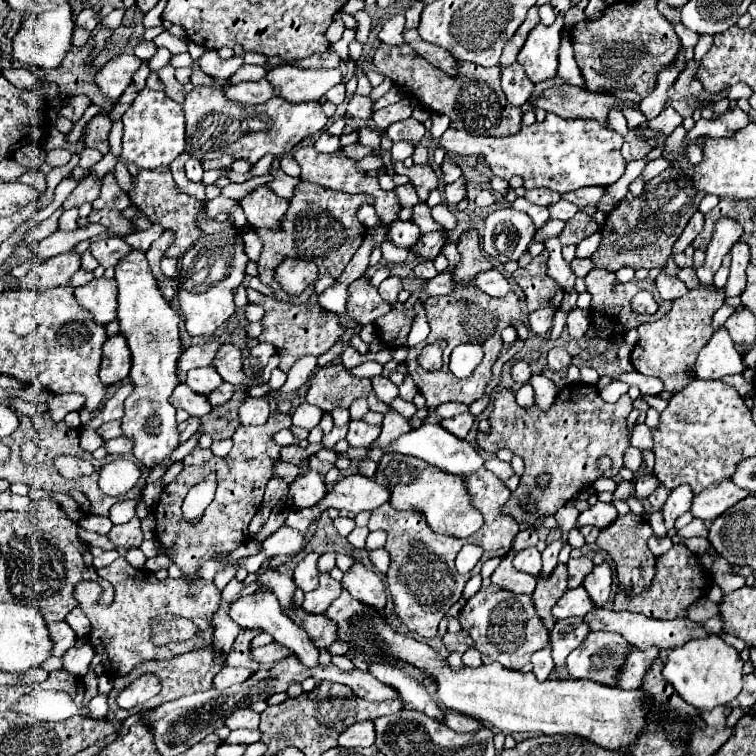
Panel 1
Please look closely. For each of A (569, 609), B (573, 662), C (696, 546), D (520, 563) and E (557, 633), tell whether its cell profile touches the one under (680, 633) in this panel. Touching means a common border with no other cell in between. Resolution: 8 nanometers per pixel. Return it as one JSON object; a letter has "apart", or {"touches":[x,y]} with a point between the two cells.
{"A":{"touches":[588,611]},"B":{"touches":[616,632]},"C":"apart","D":"apart","E":{"touches":[586,624]}}

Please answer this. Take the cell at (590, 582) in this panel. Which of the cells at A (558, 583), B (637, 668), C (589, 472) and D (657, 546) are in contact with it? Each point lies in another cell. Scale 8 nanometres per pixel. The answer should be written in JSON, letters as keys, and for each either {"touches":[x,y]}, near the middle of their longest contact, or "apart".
{"A":"apart","B":"apart","C":"apart","D":"apart"}

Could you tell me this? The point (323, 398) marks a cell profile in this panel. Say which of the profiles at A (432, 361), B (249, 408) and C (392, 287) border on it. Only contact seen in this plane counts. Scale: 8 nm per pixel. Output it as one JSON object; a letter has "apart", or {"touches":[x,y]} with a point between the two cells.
{"A":"apart","B":"apart","C":"apart"}

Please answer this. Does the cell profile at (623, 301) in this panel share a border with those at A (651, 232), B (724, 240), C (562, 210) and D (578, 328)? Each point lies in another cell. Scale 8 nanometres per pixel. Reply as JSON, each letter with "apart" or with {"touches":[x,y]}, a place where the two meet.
{"A":{"touches":[605,269]},"B":{"touches":[656,319]},"C":"apart","D":{"touches":[590,324]}}

